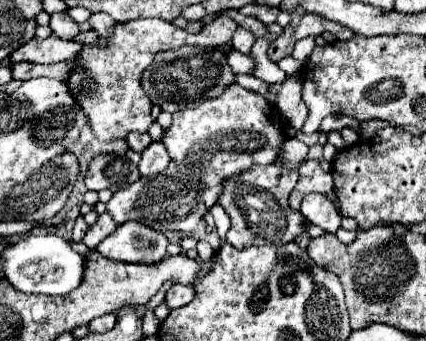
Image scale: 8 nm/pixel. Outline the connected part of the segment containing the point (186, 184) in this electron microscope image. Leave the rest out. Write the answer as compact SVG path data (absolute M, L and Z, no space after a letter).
M232 83L222 95L172 115L172 125L160 139L170 155L168 167L156 177L140 177L130 187L116 191L106 203L108 213L116 223L140 221L156 231L190 233L218 203L224 183L252 165L276 163L284 139L278 109L260 93Z

